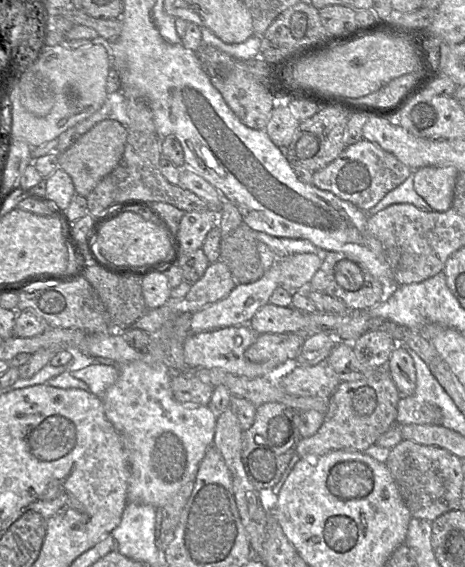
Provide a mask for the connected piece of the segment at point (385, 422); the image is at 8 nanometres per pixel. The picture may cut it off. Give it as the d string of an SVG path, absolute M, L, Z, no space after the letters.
M387 368L358 381L341 382L329 397L329 407L319 430L311 437L301 438L296 453L301 458L315 459L334 450L364 452L394 425L398 425L397 407L402 395Z

